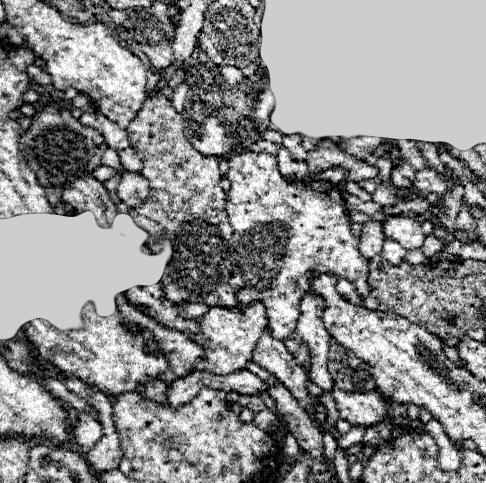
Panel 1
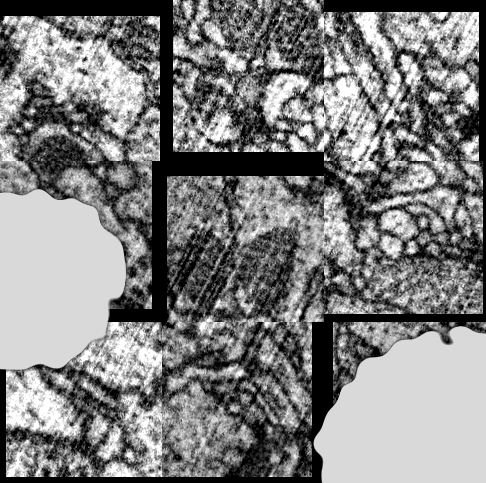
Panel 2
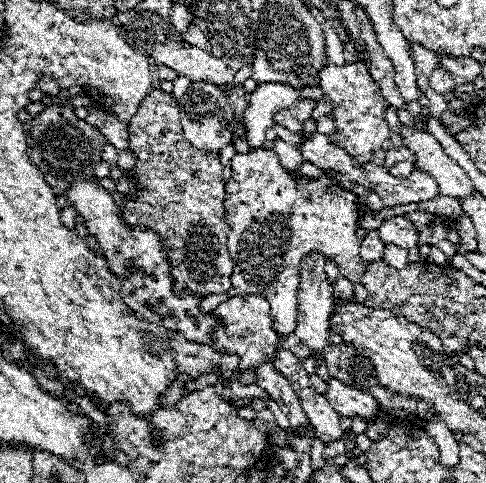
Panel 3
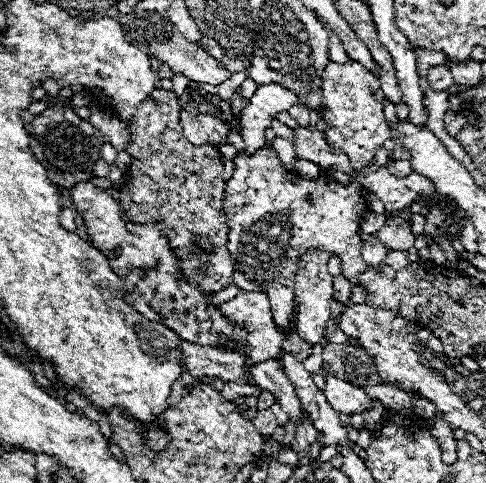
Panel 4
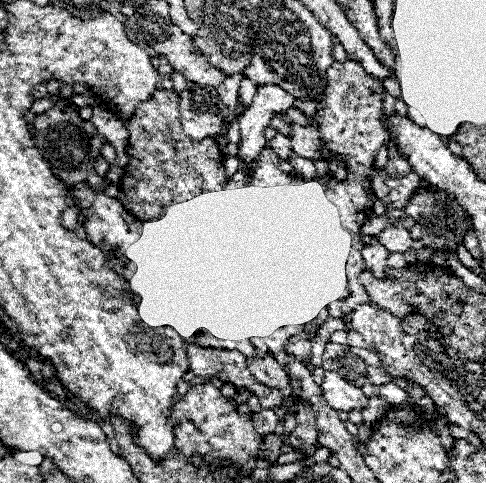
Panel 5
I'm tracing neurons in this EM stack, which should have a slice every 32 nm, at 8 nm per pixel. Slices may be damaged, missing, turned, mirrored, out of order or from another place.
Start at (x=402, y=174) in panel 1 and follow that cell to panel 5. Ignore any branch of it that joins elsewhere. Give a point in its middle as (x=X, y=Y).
(x=396, y=167)

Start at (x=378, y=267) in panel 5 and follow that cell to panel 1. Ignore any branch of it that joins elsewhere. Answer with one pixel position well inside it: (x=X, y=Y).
(x=372, y=235)

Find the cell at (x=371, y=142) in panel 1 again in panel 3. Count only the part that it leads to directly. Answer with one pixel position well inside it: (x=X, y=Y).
(x=360, y=111)

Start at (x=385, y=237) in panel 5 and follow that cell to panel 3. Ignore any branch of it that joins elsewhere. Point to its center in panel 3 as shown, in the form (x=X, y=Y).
(x=399, y=231)

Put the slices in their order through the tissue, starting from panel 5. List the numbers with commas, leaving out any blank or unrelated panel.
5, 4, 3, 2, 1

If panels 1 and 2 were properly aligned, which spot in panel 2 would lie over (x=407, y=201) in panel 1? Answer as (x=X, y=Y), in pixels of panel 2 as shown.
(x=404, y=193)

